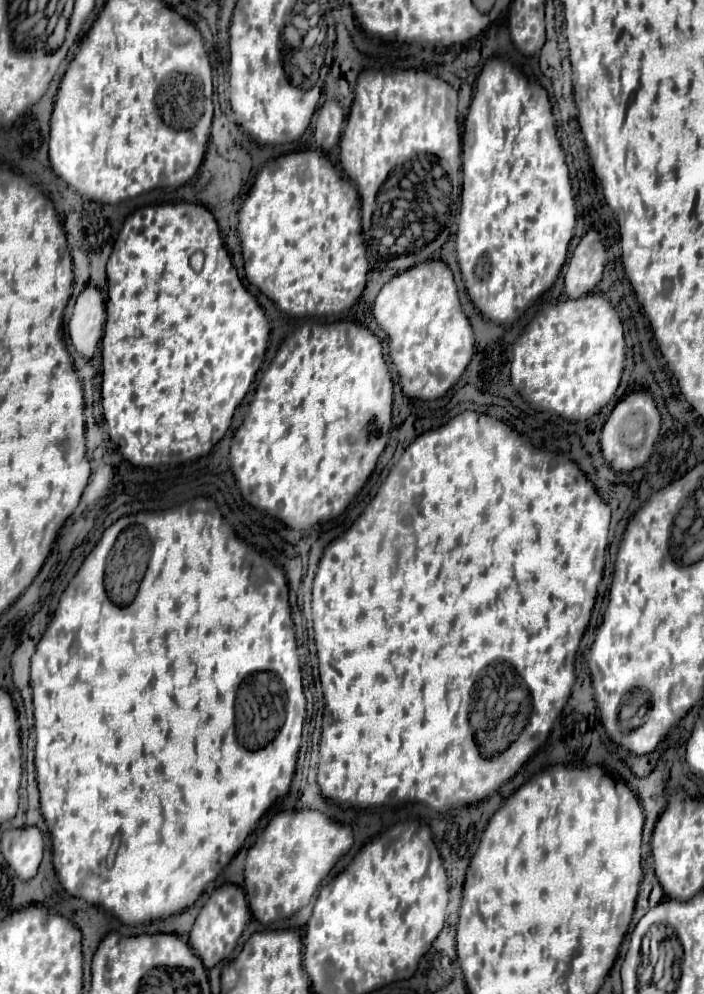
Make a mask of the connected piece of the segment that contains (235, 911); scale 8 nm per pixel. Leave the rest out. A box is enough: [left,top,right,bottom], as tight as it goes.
[188,883,250,969]

